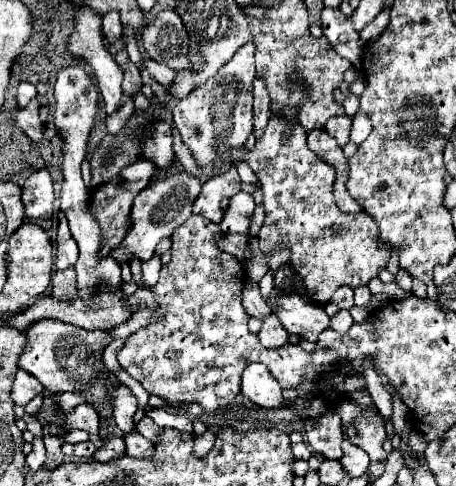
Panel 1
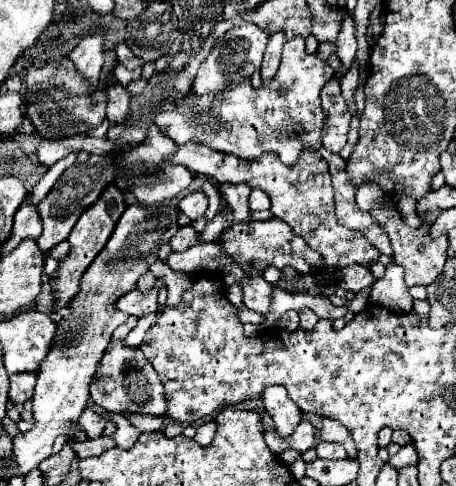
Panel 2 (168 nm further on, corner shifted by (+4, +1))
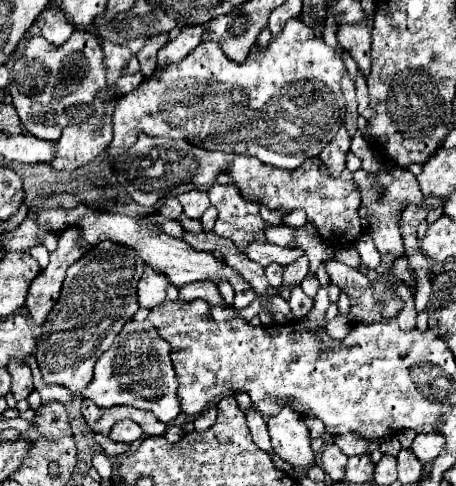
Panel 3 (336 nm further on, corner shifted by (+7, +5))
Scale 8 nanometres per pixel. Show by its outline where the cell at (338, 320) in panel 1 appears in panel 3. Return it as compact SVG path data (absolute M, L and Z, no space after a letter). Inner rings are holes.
M336 316L332 322L326 324L328 328L328 334L334 336L334 340L342 340L346 334L348 334L348 328L350 328L350 320L346 316Z

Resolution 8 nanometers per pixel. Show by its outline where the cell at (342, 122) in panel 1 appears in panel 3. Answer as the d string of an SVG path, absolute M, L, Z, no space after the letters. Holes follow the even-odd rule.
M340 128L338 134L334 136L334 140L330 140L326 144L326 148L322 150L320 160L330 168L330 172L334 176L338 176L346 168L344 154L348 152L348 148L350 148L350 134L348 134L346 128Z

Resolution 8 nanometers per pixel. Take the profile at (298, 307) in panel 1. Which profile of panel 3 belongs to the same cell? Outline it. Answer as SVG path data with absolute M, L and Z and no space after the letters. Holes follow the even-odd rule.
M80 206L80 208L74 208L72 212L44 212L44 216L40 216L40 224L46 224L48 228L52 230L66 230L68 226L78 226L82 236L80 236L80 244L82 246L96 246L98 242L102 240L118 240L118 244L124 244L124 246L130 246L134 248L136 252L140 252L140 258L154 270L154 272L160 272L164 274L174 286L182 286L186 282L194 282L194 280L210 280L214 284L220 284L220 282L230 282L234 292L236 292L236 298L234 298L234 306L236 308L246 308L250 306L258 294L256 290L250 286L248 280L244 280L244 276L230 268L226 262L218 260L212 252L200 252L200 250L194 250L190 244L186 244L184 240L176 240L176 238L170 238L166 236L164 232L156 234L156 232L150 232L146 230L146 226L140 226L136 222L136 218L130 218L130 216L122 216L122 214L104 214L104 212L94 212L92 208L88 206Z

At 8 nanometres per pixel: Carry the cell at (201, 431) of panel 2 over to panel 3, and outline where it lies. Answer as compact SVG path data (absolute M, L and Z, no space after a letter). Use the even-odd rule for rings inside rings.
M208 408L208 412L202 412L200 416L196 416L194 420L194 426L196 426L196 432L206 432L208 428L212 428L212 424L216 422L216 408Z

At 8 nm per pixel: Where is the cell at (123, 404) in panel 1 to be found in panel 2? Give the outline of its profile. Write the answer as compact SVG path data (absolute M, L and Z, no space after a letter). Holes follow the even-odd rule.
M111 342L107 346L107 352L101 358L91 382L91 398L95 404L109 412L139 412L153 416L167 414L167 402L163 400L163 384L159 384L159 376L155 376L151 362L143 356L143 352L139 352L137 346L129 346L125 342Z

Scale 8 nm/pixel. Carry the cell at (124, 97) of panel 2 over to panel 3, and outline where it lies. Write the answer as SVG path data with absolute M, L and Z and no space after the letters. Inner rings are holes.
M292 18L286 22L284 30L280 32L278 38L274 38L268 48L264 52L258 52L258 48L252 50L252 56L248 60L244 60L242 64L232 64L222 52L220 48L216 48L216 44L200 44L198 48L194 48L184 60L180 60L178 64L168 64L162 72L156 72L154 76L146 78L142 84L138 84L132 92L128 94L122 94L120 98L116 98L116 104L114 104L114 116L112 116L112 132L114 132L114 138L108 146L108 158L114 160L116 156L120 156L124 150L128 150L134 142L136 142L136 136L140 132L148 134L148 136L162 136L162 138L182 138L182 140L188 140L204 150L222 150L222 152L230 152L230 154L246 154L246 156L254 156L258 158L260 162L264 164L270 164L270 166L276 166L276 168L288 168L288 170L294 170L298 168L306 158L314 158L314 156L320 156L324 144L328 144L328 140L334 138L334 122L342 122L344 120L344 98L342 98L342 92L340 92L340 78L342 74L346 72L346 66L342 64L340 56L336 50L332 50L330 46L324 44L322 38L316 38L314 36L314 30L312 28L304 28L300 24L300 18Z

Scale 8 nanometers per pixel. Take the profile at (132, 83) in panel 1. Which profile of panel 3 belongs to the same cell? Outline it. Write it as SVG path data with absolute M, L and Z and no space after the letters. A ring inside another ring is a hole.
M160 34L160 36L154 36L150 38L150 42L137 53L138 60L140 62L140 72L148 77L154 68L156 68L156 52L168 42L168 34Z

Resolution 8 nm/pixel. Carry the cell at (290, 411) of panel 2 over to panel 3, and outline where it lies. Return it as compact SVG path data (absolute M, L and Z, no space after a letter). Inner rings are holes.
M286 402L282 410L268 418L268 432L274 452L292 466L310 468L314 464L314 452L310 450L310 434L304 424L304 416L294 412Z

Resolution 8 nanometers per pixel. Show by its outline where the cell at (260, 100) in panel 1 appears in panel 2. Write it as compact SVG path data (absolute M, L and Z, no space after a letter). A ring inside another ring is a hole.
M277 32L277 34L271 36L271 40L269 40L269 44L267 44L267 50L265 50L263 64L261 64L261 76L263 76L263 80L271 80L273 74L277 72L283 44L285 44L283 32Z

